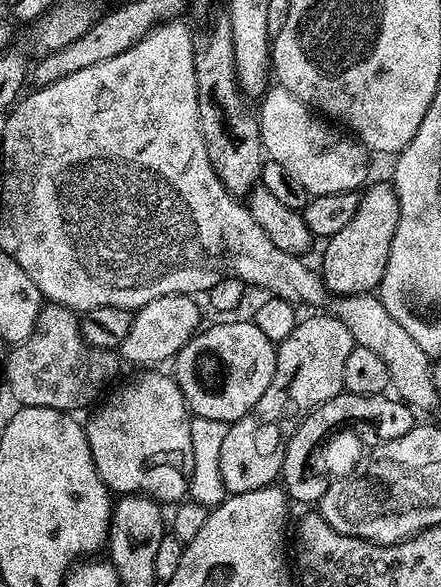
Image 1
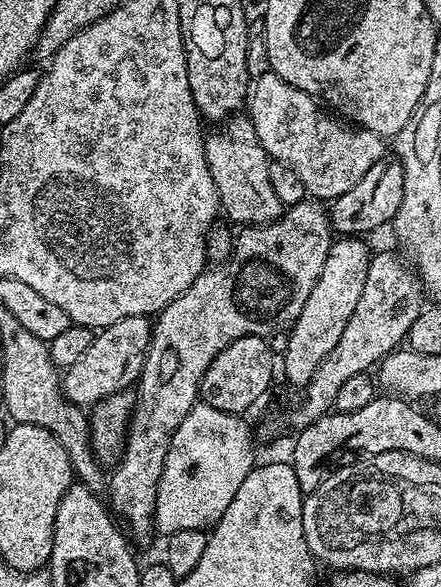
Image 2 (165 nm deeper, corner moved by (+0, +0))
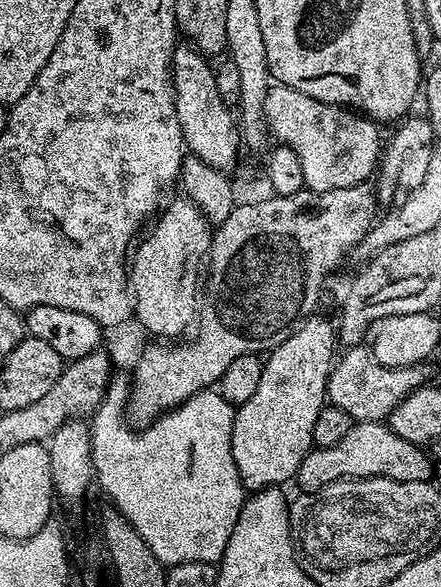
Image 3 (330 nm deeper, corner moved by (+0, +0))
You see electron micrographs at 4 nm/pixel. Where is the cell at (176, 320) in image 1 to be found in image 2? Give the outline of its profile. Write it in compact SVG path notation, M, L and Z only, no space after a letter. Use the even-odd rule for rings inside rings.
M134 315L99 329L82 358L63 373L62 387L67 399L72 404L90 408L110 395L133 387L145 365L148 344L152 340L152 325L149 317Z

